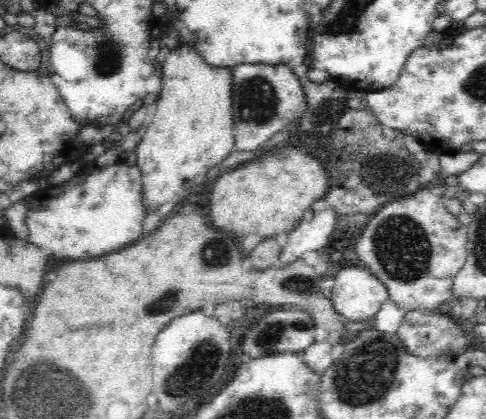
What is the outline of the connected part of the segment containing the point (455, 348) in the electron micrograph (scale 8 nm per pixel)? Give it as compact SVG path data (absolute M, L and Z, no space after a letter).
M413 310L404 318L397 330L398 341L406 347L406 353L414 357L460 357L468 352L467 339L460 325L455 323L445 310Z

